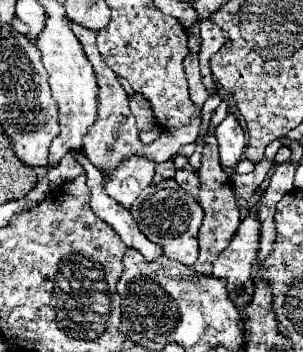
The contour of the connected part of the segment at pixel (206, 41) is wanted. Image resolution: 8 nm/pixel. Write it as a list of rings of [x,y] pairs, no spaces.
[[[203,18],[199,22],[199,28],[201,28],[201,50],[199,50],[199,62],[201,62],[201,76],[203,76],[203,82],[207,86],[209,92],[215,90],[215,80],[211,76],[211,66],[209,66],[209,60],[211,56],[221,48],[221,44],[225,44],[225,36],[221,32],[221,28],[217,28],[213,24],[211,18]]]

